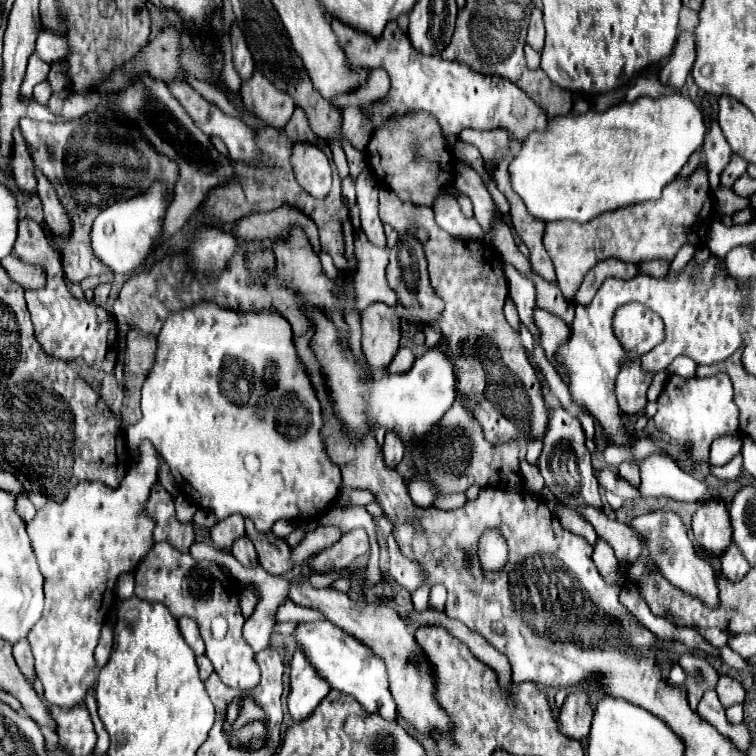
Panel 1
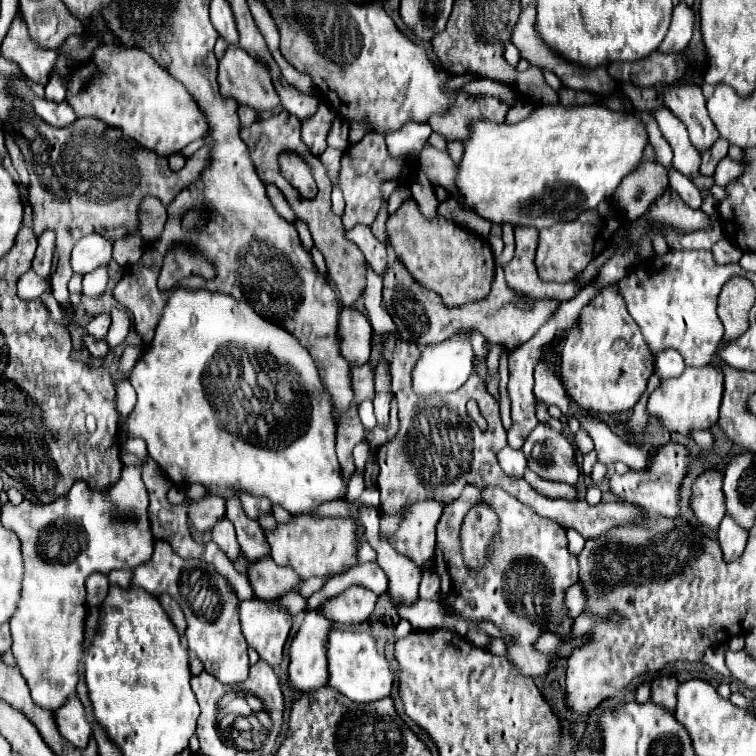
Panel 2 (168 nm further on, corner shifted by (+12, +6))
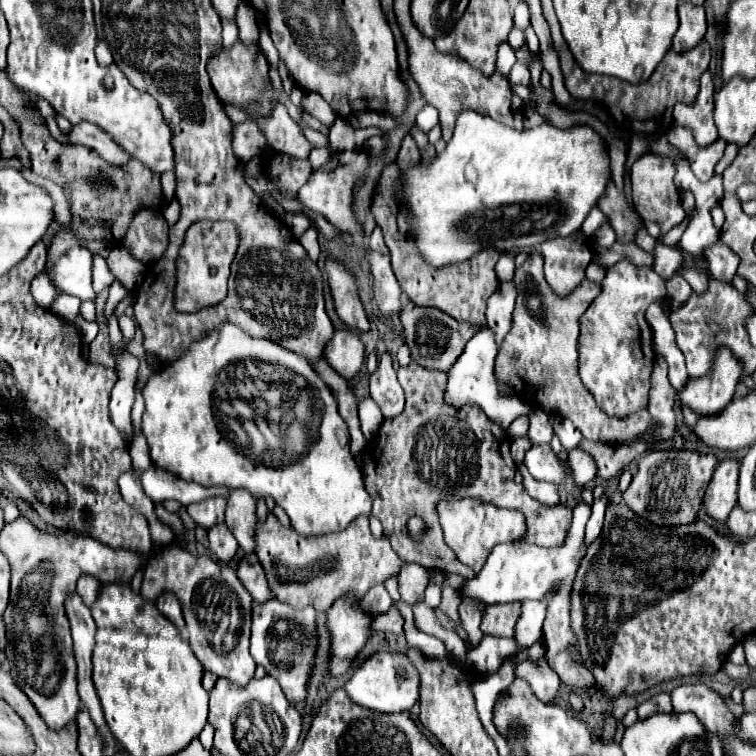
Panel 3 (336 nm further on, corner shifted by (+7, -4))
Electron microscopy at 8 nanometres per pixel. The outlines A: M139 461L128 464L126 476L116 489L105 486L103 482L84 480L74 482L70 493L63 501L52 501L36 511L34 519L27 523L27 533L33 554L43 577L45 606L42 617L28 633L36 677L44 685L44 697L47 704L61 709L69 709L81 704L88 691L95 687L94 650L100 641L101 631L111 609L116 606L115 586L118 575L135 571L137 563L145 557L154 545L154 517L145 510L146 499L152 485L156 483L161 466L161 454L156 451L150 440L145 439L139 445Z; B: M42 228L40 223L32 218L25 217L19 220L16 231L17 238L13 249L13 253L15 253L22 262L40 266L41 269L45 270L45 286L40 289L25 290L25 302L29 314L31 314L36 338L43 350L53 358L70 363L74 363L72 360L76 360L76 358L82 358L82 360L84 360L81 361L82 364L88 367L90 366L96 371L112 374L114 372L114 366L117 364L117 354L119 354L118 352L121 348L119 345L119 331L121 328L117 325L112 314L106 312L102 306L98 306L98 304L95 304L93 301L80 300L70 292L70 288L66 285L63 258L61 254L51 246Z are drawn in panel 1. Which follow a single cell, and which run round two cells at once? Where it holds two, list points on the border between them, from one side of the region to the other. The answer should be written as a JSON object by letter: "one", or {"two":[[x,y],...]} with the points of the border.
{"A":"one","B":"one"}

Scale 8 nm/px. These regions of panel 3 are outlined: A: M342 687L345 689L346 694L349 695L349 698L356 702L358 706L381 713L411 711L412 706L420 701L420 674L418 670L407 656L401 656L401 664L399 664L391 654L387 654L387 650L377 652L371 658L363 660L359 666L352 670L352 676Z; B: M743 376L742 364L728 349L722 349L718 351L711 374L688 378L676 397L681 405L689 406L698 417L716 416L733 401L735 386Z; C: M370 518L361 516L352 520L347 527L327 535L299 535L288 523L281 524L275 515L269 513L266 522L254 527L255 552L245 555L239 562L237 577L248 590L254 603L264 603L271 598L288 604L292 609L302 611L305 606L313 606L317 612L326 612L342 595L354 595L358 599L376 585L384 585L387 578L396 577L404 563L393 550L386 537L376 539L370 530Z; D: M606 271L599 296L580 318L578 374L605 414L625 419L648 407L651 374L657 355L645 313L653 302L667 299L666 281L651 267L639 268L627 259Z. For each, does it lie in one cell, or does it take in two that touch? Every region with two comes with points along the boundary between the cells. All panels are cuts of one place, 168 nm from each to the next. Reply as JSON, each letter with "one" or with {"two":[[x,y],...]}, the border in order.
{"A":"one","B":"one","C":{"two":[[254,552],[262,565],[267,583],[274,596]]},"D":"one"}

